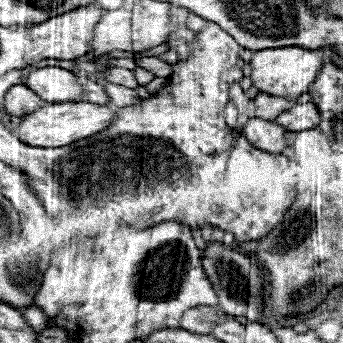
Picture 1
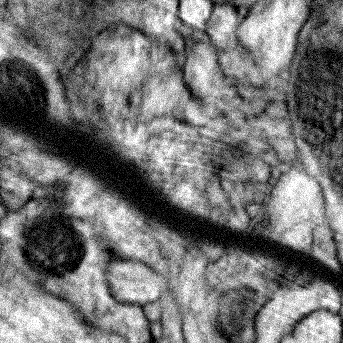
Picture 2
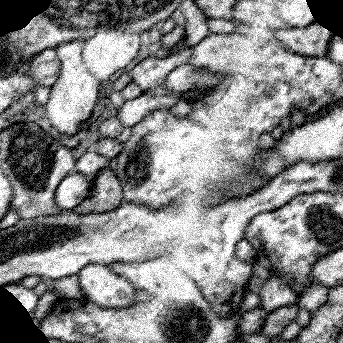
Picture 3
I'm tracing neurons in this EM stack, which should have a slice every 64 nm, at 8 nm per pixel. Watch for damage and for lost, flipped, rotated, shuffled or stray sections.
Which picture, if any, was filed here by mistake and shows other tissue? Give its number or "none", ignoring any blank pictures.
none

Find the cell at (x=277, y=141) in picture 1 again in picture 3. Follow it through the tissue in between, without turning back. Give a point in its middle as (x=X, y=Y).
(x=223, y=54)

